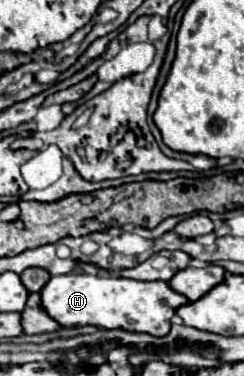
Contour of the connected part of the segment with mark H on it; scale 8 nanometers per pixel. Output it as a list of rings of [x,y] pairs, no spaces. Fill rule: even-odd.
[[[61,274],[51,276],[41,288],[43,310],[61,326],[101,326],[101,328],[125,328],[133,332],[147,332],[153,336],[165,336],[171,328],[171,318],[181,304],[187,304],[185,296],[173,292],[167,282],[139,282],[113,276],[91,274]]]

